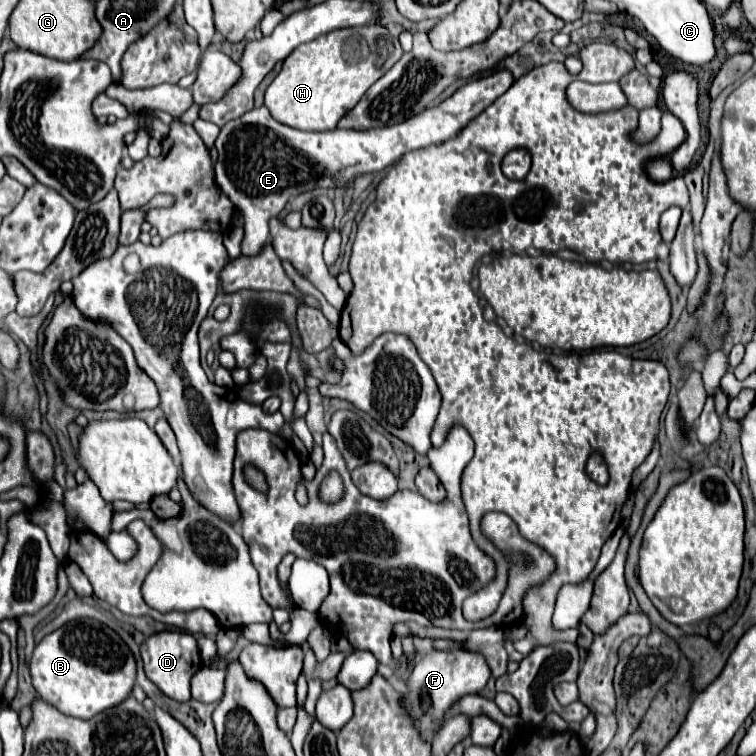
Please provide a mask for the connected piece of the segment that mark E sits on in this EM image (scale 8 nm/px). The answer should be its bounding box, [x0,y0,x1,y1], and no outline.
[214,69,514,257]

